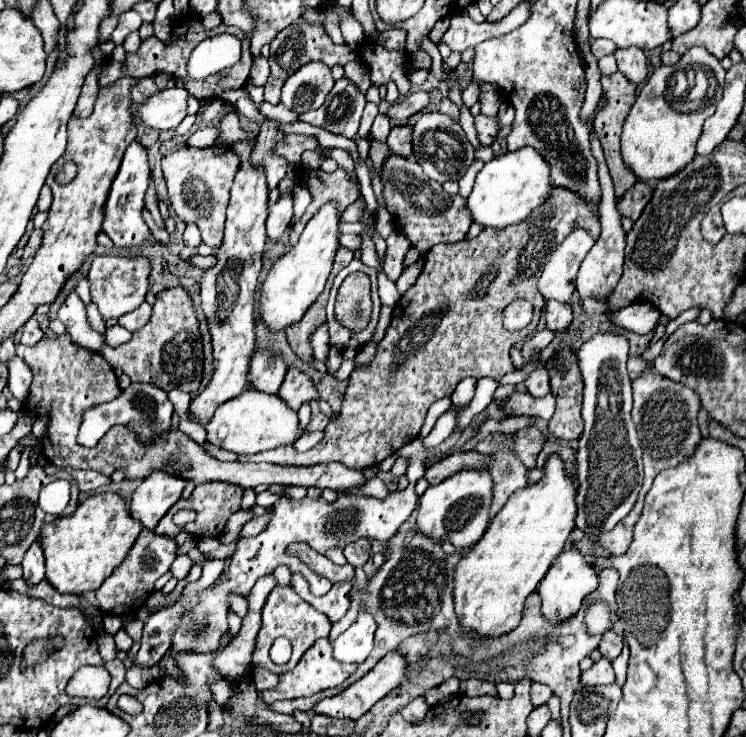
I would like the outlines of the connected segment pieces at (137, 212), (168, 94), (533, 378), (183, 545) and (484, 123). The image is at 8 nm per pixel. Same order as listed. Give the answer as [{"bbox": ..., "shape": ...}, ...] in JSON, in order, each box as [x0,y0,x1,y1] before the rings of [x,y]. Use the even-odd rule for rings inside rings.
[{"bbox":[102,140,158,248],"shape":[[[134,140],[126,152],[124,152],[124,160],[122,166],[118,170],[116,180],[112,182],[112,190],[108,194],[106,200],[106,214],[104,214],[104,224],[102,230],[110,236],[110,240],[118,246],[118,248],[134,248],[134,246],[142,246],[142,244],[156,244],[158,240],[152,238],[146,222],[142,220],[142,208],[144,208],[144,192],[148,188],[148,178],[150,178],[150,168],[148,168],[148,156],[146,156],[146,148]]]},{"bbox":[138,86,188,130],"shape":[[[174,86],[152,96],[146,104],[140,106],[138,114],[146,126],[156,130],[170,130],[176,128],[186,118],[188,114],[186,100],[188,92],[184,88]]]},{"bbox":[524,366,550,398],"shape":[[[544,366],[532,370],[526,376],[524,384],[526,384],[526,390],[536,398],[542,398],[542,396],[546,396],[550,392],[550,378],[548,378],[548,372],[546,372]]]},{"bbox":[175,531,197,555],"shape":[[[181,531],[176,536],[175,541],[177,543],[177,555],[186,555],[197,544],[197,538],[185,531]]]},{"bbox":[474,114,500,146],"shape":[[[478,114],[474,118],[474,122],[476,122],[476,130],[478,130],[478,138],[480,138],[482,146],[492,146],[494,138],[498,136],[498,130],[500,130],[500,124],[496,122],[496,118]]]}]

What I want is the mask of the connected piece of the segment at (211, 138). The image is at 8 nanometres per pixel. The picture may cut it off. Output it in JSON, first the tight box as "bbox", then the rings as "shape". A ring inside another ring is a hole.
{"bbox":[187,127,218,148],"shape":[[[205,127],[193,133],[187,141],[187,145],[196,148],[212,146],[218,136],[218,127]]]}

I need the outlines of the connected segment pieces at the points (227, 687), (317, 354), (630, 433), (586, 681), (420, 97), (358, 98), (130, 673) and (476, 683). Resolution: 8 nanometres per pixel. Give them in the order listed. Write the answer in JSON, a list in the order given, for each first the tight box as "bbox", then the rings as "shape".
[{"bbox":[210,679,234,708],"shape":[[[221,679],[213,681],[210,688],[216,703],[223,708],[226,707],[228,700],[234,694],[231,684],[227,680]]]},{"bbox":[312,326,328,362],"shape":[[[320,326],[314,334],[312,334],[312,348],[314,348],[314,358],[318,362],[324,362],[326,360],[326,354],[328,354],[328,326]]]},{"bbox":[576,332,644,538],"shape":[[[612,332],[594,334],[576,350],[576,356],[584,376],[584,432],[578,440],[576,450],[576,528],[584,530],[592,538],[598,538],[604,530],[614,528],[624,516],[628,516],[638,500],[638,492],[644,482],[642,448],[638,442],[636,426],[630,418],[632,388],[626,372],[626,336]]]},{"bbox":[580,658,614,686],"shape":[[[600,658],[598,662],[594,662],[594,666],[586,672],[582,672],[580,676],[580,684],[582,686],[604,686],[604,684],[612,684],[614,682],[614,670],[608,658]]]},{"bbox":[388,90,430,120],"shape":[[[422,90],[410,92],[404,100],[396,102],[396,104],[390,108],[388,116],[394,118],[394,120],[406,120],[406,118],[410,118],[410,116],[422,112],[428,104],[430,104],[430,94],[428,94],[428,92],[422,92]]]},{"bbox":[300,78,366,138],"shape":[[[348,78],[336,80],[326,102],[318,110],[300,114],[302,122],[320,126],[332,134],[352,138],[360,126],[360,116],[366,106],[364,94]]]},{"bbox":[125,664,160,690],"shape":[[[156,664],[153,668],[139,668],[132,665],[126,671],[125,680],[135,689],[141,690],[149,683],[160,678],[160,668]]]},{"bbox":[460,680,498,696],"shape":[[[462,680],[460,692],[466,696],[498,696],[496,684],[480,682],[480,680]]]}]

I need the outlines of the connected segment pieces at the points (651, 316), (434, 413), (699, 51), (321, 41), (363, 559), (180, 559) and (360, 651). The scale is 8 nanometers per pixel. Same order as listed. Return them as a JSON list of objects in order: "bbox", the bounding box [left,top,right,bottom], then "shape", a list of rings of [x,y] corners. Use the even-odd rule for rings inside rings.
[{"bbox":[612,300,662,334],"shape":[[[640,300],[614,312],[612,320],[616,326],[622,326],[636,334],[648,334],[658,326],[660,316],[662,312],[658,308],[654,308],[652,304],[644,304],[644,300]]]},{"bbox":[418,398,452,438],"shape":[[[442,398],[442,400],[436,400],[432,406],[430,406],[430,410],[428,410],[428,414],[426,414],[426,420],[424,420],[424,424],[422,424],[422,430],[420,430],[420,434],[418,434],[418,438],[426,438],[428,434],[430,434],[430,430],[432,430],[432,426],[436,424],[436,420],[448,410],[452,406],[452,402],[450,402],[450,398]]]},{"bbox":[622,46,726,182],"shape":[[[698,46],[688,50],[676,66],[656,66],[652,76],[646,80],[644,88],[640,90],[640,94],[630,110],[630,116],[624,122],[624,132],[622,132],[622,162],[626,164],[626,168],[632,170],[632,174],[640,182],[664,180],[668,176],[674,176],[676,172],[680,172],[680,168],[686,168],[686,164],[690,164],[690,160],[694,160],[696,142],[702,132],[702,124],[706,122],[708,116],[714,114],[716,104],[720,102],[724,74],[726,74],[726,70],[720,66],[720,60],[716,56],[712,56],[706,48],[698,48]],[[694,68],[702,68],[706,74],[710,74],[710,90],[706,92],[706,96],[702,100],[690,100],[690,88],[694,86]]]},{"bbox":[264,20,354,104],"shape":[[[298,20],[294,24],[290,24],[288,28],[284,28],[270,44],[270,78],[268,78],[268,84],[264,86],[264,100],[270,102],[270,104],[278,104],[280,102],[280,88],[284,84],[284,80],[288,80],[288,76],[292,76],[292,72],[296,72],[298,68],[302,68],[304,64],[308,62],[314,62],[314,60],[320,60],[324,62],[326,66],[332,66],[341,64],[345,66],[354,60],[354,50],[348,48],[347,44],[336,45],[330,36],[324,32],[322,26],[316,26],[316,24],[310,24],[306,20]]]},{"bbox":[344,538,370,568],"shape":[[[360,538],[348,546],[344,546],[346,562],[350,562],[354,568],[362,568],[370,560],[370,542],[366,538]]]},{"bbox":[170,556,192,580],"shape":[[[176,556],[176,560],[174,560],[170,572],[172,572],[174,578],[182,580],[182,578],[190,572],[190,568],[192,568],[192,560],[190,560],[188,556]]]},{"bbox":[332,612,376,664],"shape":[[[360,612],[358,620],[334,640],[332,656],[344,664],[362,664],[374,644],[376,622],[368,612]]]}]

